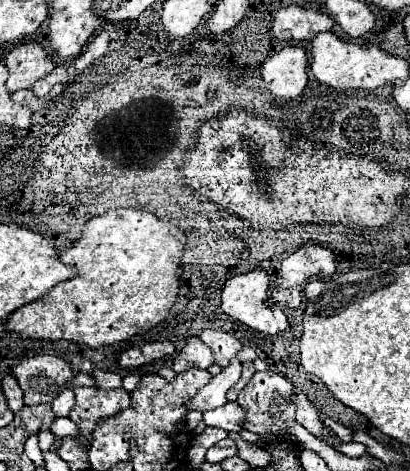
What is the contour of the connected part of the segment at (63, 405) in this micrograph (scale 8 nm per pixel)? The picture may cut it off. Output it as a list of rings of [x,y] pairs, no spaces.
[[[67,387],[65,391],[59,393],[59,397],[53,401],[53,411],[57,417],[67,417],[69,411],[73,409],[75,405],[75,395],[73,395],[73,389]]]

